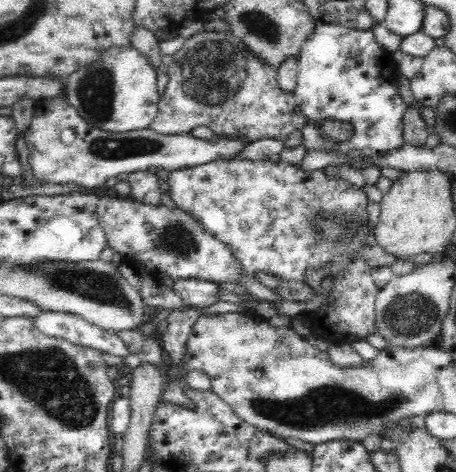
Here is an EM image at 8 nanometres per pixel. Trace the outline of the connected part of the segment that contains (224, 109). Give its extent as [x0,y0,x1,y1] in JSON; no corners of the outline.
[150,30,311,143]

